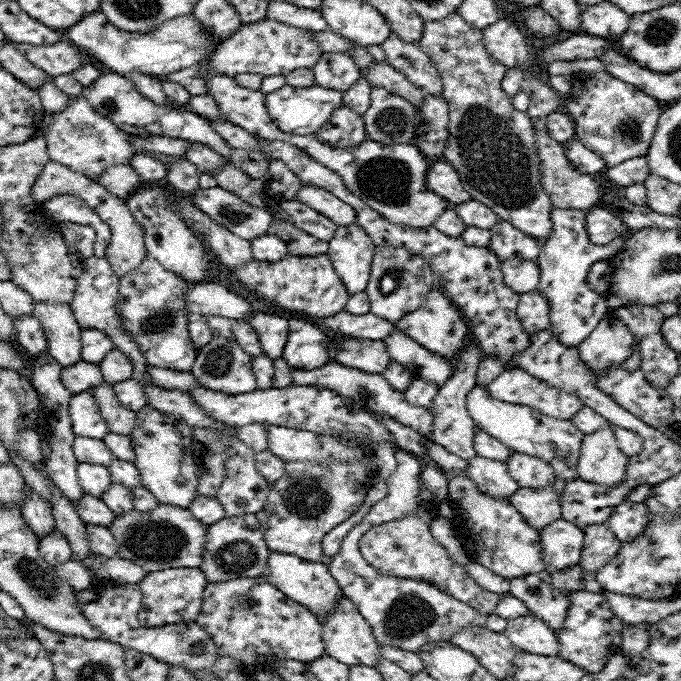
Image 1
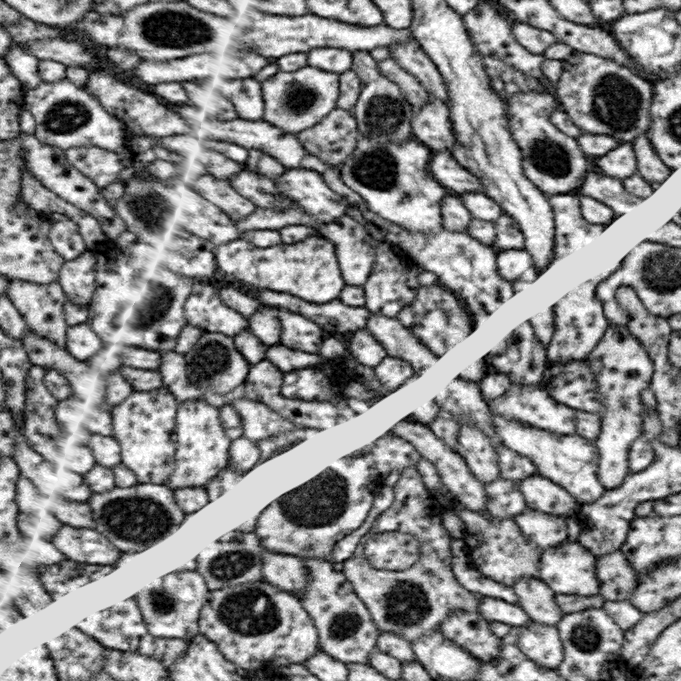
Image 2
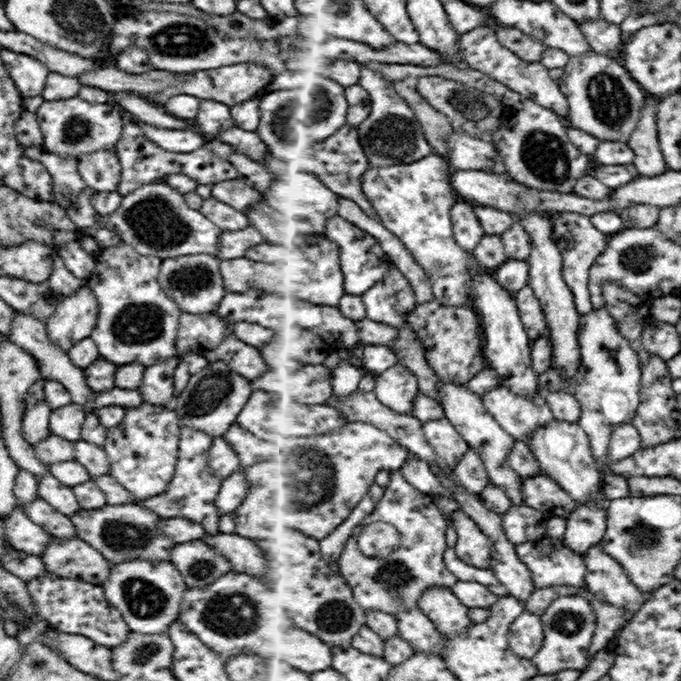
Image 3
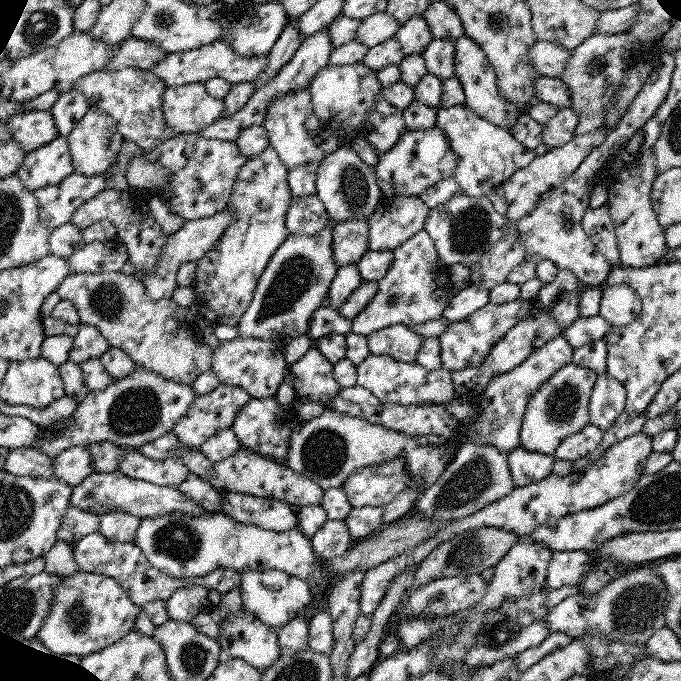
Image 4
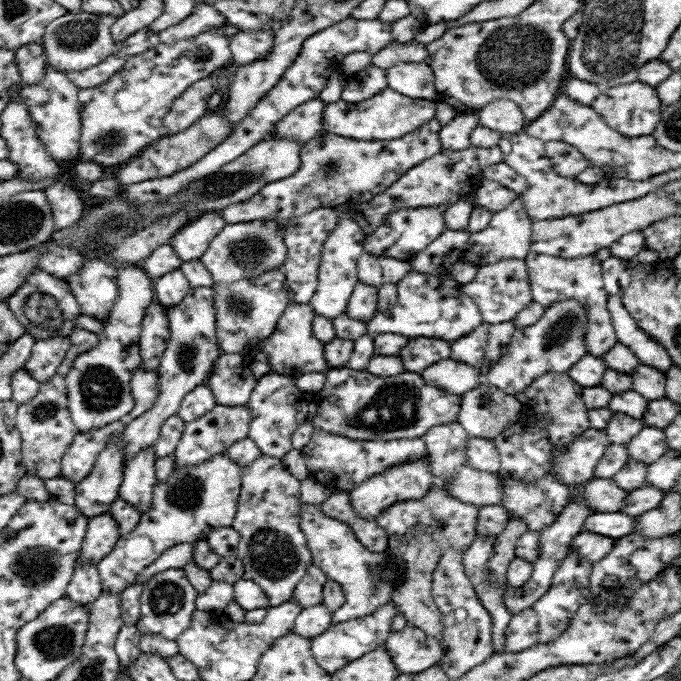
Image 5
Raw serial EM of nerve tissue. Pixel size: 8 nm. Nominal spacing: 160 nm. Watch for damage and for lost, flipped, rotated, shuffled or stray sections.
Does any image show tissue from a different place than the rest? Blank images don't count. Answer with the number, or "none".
none

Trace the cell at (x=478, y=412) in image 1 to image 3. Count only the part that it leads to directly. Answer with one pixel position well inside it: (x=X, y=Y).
(x=563, y=449)

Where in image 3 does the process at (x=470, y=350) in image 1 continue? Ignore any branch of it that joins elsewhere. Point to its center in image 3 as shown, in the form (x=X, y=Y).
(x=471, y=472)

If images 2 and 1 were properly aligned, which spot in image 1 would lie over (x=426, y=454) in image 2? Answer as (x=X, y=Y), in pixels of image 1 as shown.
(x=417, y=449)

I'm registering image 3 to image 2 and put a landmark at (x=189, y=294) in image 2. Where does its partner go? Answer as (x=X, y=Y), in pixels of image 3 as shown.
(x=192, y=315)

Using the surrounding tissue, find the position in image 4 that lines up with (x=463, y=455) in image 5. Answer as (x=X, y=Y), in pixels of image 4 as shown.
(x=295, y=178)

